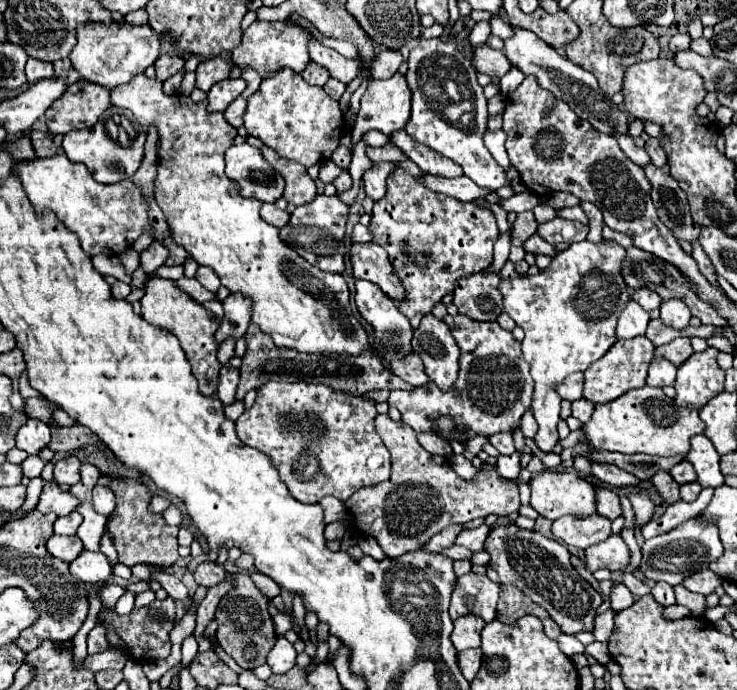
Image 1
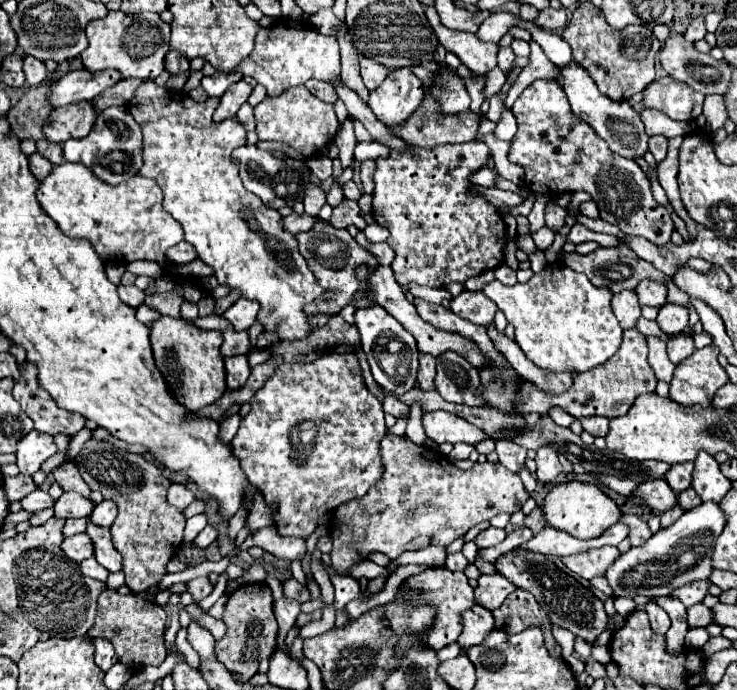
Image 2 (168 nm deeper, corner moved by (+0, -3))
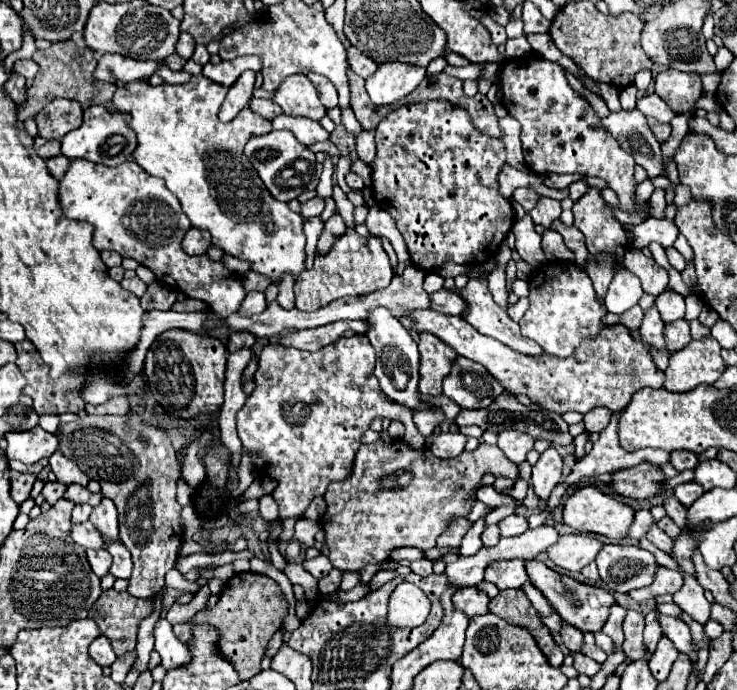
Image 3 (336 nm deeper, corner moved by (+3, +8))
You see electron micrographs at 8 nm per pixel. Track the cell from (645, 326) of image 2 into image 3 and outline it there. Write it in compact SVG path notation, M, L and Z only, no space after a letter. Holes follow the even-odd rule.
M633 306L633 308L629 308L629 310L623 312L623 314L607 314L607 316L605 316L605 324L607 324L607 326L623 324L623 326L627 326L627 328L631 328L631 330L637 330L641 322L643 322L643 310L641 310L639 306Z

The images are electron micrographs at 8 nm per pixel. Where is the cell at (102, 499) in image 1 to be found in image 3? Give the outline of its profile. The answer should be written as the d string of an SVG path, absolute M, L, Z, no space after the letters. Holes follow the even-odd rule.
M103 498L101 504L93 508L89 520L103 536L117 540L117 530L119 530L119 526L117 526L117 508L109 498Z

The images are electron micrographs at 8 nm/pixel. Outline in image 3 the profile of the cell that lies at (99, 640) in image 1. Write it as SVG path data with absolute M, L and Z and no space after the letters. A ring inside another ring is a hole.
M97 636L91 646L89 646L89 656L99 664L99 666L111 666L115 662L115 652L105 636Z

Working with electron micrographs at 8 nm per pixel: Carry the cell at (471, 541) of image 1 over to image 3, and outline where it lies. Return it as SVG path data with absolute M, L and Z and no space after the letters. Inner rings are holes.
M511 514L511 516L503 518L503 520L499 520L497 524L499 524L501 536L519 536L519 534L523 534L527 530L525 518L517 516L517 514Z

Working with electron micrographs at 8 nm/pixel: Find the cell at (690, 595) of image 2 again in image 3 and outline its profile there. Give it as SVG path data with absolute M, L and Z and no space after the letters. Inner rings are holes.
M659 568L655 582L649 588L639 588L639 590L631 590L629 596L637 602L643 602L647 598L655 598L659 594L675 594L677 590L681 590L683 586L683 574L679 570L669 570L669 568Z

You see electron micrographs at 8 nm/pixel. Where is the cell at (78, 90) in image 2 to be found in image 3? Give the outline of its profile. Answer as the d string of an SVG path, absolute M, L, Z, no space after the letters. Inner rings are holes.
M105 54L97 62L95 78L107 82L133 82L139 78L149 78L157 66L159 62L137 62L127 56Z

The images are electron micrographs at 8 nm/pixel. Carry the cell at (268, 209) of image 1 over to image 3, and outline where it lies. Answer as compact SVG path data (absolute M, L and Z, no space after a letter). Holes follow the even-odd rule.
M317 196L317 198L301 204L301 216L303 216L303 220L307 220L311 216L319 216L323 212L323 208L325 208L325 202L323 202L323 198Z

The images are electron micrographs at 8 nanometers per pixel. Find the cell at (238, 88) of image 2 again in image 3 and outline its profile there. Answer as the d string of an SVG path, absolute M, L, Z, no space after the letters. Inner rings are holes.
M247 70L243 72L237 82L229 88L221 108L219 108L219 120L221 122L229 122L233 120L243 108L249 106L249 100L251 100L251 92L255 88L255 72L253 70Z

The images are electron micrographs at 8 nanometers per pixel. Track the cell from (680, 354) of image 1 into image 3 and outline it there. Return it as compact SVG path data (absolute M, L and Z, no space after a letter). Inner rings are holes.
M685 320L665 324L665 342L667 342L669 352L677 352L677 350L685 348L691 342L689 324Z

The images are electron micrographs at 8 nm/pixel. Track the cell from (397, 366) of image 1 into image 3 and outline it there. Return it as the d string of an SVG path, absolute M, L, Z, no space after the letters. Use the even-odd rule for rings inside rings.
M433 334L419 336L419 352L421 352L421 380L419 390L423 394L441 394L441 380L449 374L451 362L455 360L457 352L451 350L447 344L437 340Z

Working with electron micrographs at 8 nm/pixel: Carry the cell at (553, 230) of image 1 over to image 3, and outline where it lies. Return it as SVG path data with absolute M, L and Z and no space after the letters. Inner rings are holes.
M589 188L589 192L575 202L573 216L575 228L585 234L585 242L591 254L615 252L623 256L629 248L629 240L623 232L623 226L605 208L605 202L601 200L597 188Z

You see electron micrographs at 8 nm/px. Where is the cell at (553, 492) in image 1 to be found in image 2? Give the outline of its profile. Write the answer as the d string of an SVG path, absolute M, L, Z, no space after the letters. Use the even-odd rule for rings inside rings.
M570 481L552 487L542 503L542 511L550 527L566 531L568 535L578 539L594 539L602 535L608 527L618 523L622 517L622 511L608 495L604 495L596 485L582 481Z

